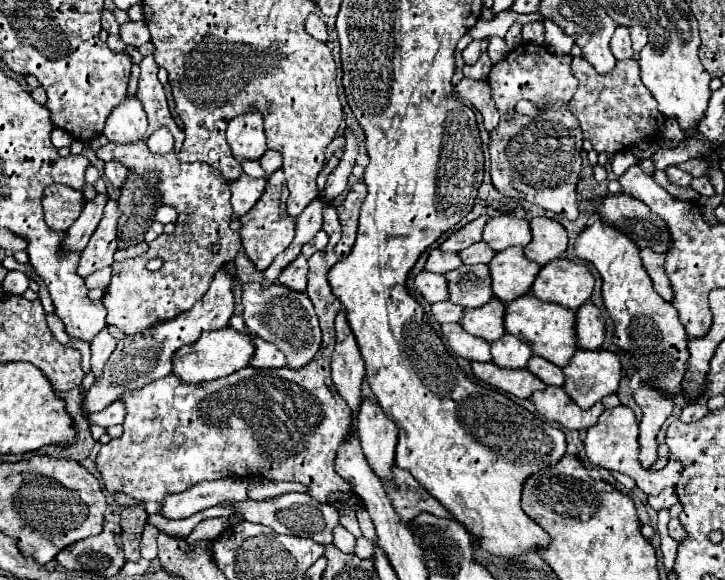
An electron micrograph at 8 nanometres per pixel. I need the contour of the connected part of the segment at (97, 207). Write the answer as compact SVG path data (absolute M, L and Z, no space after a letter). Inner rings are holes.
M96 193L96 197L92 201L86 201L82 215L66 231L66 249L82 251L86 247L98 221L102 219L102 211L104 211L104 205L108 199L110 199L108 193Z

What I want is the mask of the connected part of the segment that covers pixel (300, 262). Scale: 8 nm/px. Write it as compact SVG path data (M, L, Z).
M298 255L278 277L278 283L282 283L288 289L294 289L298 293L306 291L306 275L308 275L308 261L304 255Z

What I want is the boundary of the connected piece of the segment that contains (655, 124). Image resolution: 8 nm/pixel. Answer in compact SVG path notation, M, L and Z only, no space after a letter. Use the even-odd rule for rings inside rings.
M572 55L572 73L578 79L578 89L570 101L570 111L580 121L582 135L592 141L594 151L614 155L640 141L658 139L664 129L666 119L658 111L656 99L640 81L638 71L638 61L618 61L610 73L600 75L584 57Z

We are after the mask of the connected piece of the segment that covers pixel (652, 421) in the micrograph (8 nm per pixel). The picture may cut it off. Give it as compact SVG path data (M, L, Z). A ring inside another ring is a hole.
M640 383L634 391L634 399L642 409L640 421L640 465L644 469L652 469L654 461L658 461L658 441L656 435L664 421L672 415L674 399L666 397L666 393L658 393L658 389L650 389L650 385Z

